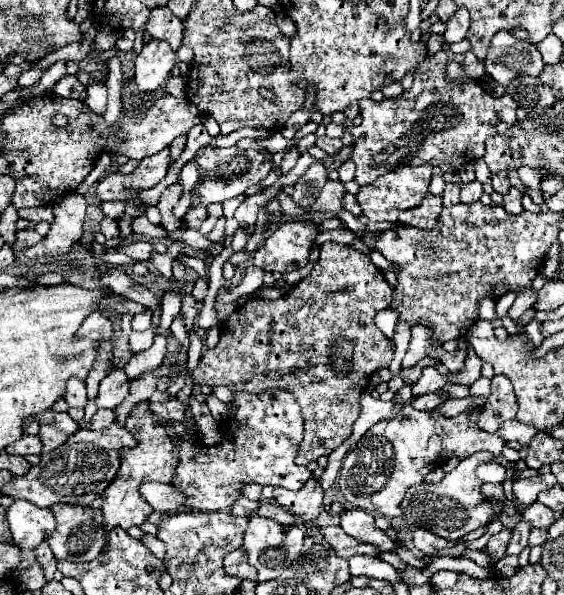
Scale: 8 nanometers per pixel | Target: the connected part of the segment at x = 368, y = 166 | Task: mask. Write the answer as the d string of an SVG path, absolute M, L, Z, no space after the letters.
M438 51L436 55L430 55L424 59L424 63L414 73L414 83L408 91L404 91L400 97L390 97L382 101L372 99L360 99L360 115L362 125L350 127L350 133L354 137L354 153L352 161L356 163L356 175L354 181L358 185L374 183L376 177L404 165L422 165L430 163L438 167L442 173L454 173L464 163L484 157L484 143L488 137L500 135L506 129L510 129L516 123L516 101L504 93L502 97L492 97L486 87L474 79L466 81L450 81L446 75L446 63L448 55L444 51Z

